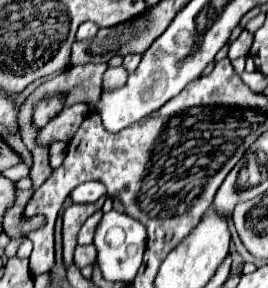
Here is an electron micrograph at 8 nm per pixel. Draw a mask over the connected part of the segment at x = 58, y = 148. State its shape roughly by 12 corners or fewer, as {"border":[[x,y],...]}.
{"border":[[60,141],[51,145],[49,161],[53,169],[62,165],[67,145]]}

